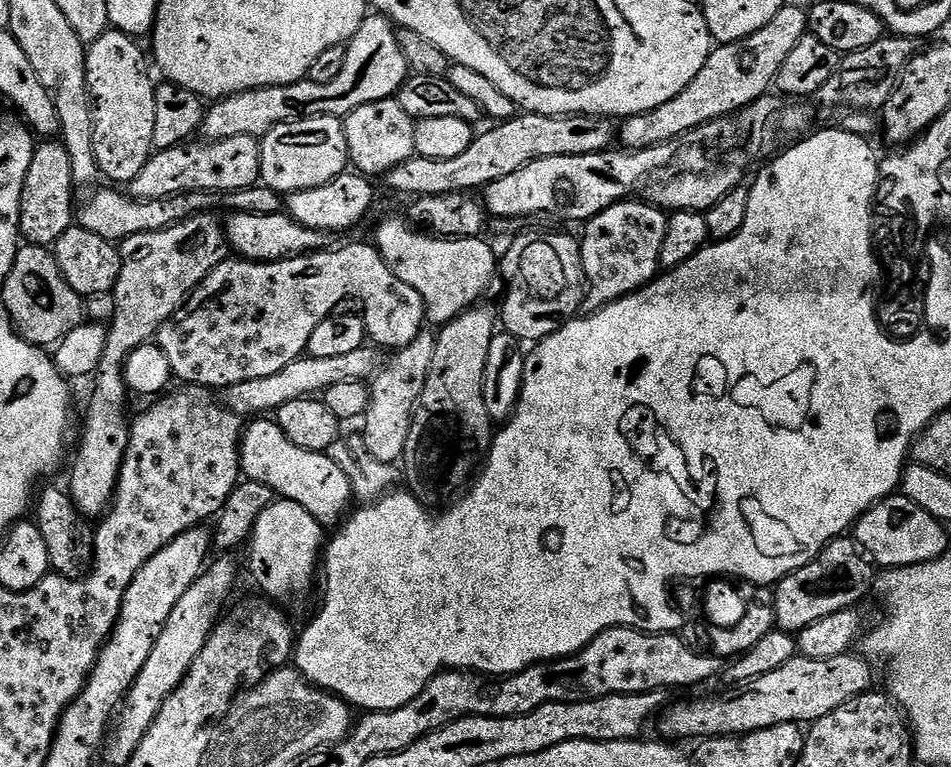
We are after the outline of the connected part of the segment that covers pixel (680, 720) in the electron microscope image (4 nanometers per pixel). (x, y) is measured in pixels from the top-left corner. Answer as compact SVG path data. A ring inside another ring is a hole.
M852 652L842 654L838 658L806 658L797 654L781 669L743 685L737 691L740 692L737 696L708 696L705 700L680 700L677 704L669 703L658 716L660 732L664 735L661 737L668 742L680 742L676 740L703 742L714 740L717 736L749 736L752 732L783 724L811 726L815 720L826 718L826 714L834 714L838 706L846 706L846 702L850 702L855 696L873 691L871 666L873 667L863 655Z

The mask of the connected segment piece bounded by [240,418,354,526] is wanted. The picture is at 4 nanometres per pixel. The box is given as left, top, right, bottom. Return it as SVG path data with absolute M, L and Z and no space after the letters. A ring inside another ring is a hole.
M256 418L252 422L249 428L247 425L243 429L240 441L241 473L254 482L262 482L262 486L270 486L277 497L298 502L302 510L310 510L310 514L314 514L319 524L331 526L336 519L339 521L349 511L348 503L354 500L352 483L346 474L342 474L342 470L338 470L338 466L334 466L334 462L325 453L294 446L294 442L282 434L275 419Z

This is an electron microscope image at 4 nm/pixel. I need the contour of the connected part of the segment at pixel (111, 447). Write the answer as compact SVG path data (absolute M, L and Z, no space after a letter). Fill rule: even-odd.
M216 214L191 216L181 224L172 224L157 232L134 234L119 245L122 270L118 274L118 282L112 292L114 298L114 314L110 321L106 350L98 362L94 373L96 389L92 392L92 401L88 404L88 421L84 424L84 438L80 442L80 453L72 464L72 477L66 485L74 506L81 517L103 517L112 506L116 494L116 483L122 470L124 455L128 449L130 431L130 415L128 416L128 399L130 393L124 377L124 363L138 350L138 346L153 343L160 335L160 328L173 314L184 305L185 299L204 281L220 261L226 256L226 228Z

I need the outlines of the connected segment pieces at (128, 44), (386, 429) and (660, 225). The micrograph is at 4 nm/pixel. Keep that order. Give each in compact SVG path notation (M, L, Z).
M109 30L86 48L85 74L92 104L94 158L101 177L116 186L126 186L138 178L154 151L157 81L152 80L149 57L146 52L144 57L143 50L136 44L139 43L124 32Z
M431 331L421 332L418 338L414 338L414 342L399 349L393 355L396 357L389 364L387 361L370 381L370 402L362 417L362 435L366 450L370 450L378 462L396 464L403 461L412 415L416 412L416 404L430 374L430 358L434 358L435 345L436 338Z
M636 198L622 200L604 208L583 225L584 237L579 237L578 243L584 261L586 300L593 309L645 288L661 271L660 251L666 238L668 216L665 209L652 204L639 204Z

